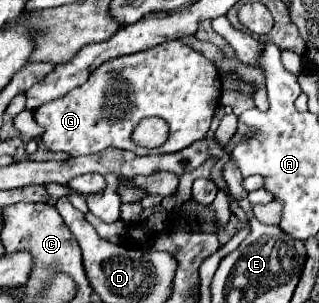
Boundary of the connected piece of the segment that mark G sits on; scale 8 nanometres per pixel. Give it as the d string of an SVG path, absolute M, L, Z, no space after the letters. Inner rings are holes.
M167 41L147 51L125 55L103 63L89 81L69 95L41 105L33 117L45 127L43 143L51 151L65 151L71 157L99 153L107 147L127 149L135 155L177 153L203 139L219 105L221 79L217 67L199 51L181 41ZM143 117L161 117L169 123L171 135L159 149L145 149L131 141L133 127Z

